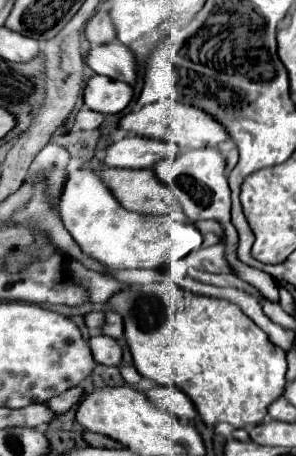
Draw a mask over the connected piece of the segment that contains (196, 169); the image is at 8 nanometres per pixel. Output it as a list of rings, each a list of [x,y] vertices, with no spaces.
[[[230,137],[229,139],[225,139],[225,141],[221,141],[217,147],[204,147],[204,149],[195,149],[195,151],[185,151],[185,153],[181,153],[180,147],[176,144],[169,141],[165,143],[170,143],[175,147],[175,153],[173,155],[169,155],[169,157],[161,159],[157,165],[155,165],[155,173],[159,175],[159,179],[161,181],[165,181],[167,185],[175,185],[175,187],[181,187],[183,191],[187,191],[187,195],[191,197],[191,199],[197,199],[197,201],[193,201],[191,205],[195,207],[195,211],[197,213],[185,213],[193,223],[195,221],[201,221],[201,219],[215,219],[215,221],[219,221],[221,223],[221,227],[223,227],[223,233],[225,233],[225,237],[227,237],[227,247],[225,247],[225,259],[229,261],[229,265],[231,265],[231,269],[235,271],[235,275],[239,277],[239,279],[243,279],[243,281],[247,281],[247,283],[251,283],[253,287],[257,287],[267,299],[271,299],[271,301],[277,301],[279,299],[279,289],[277,289],[277,283],[275,283],[275,279],[273,277],[269,277],[269,273],[265,273],[265,271],[259,271],[259,269],[253,269],[253,267],[249,267],[249,265],[245,265],[243,261],[239,261],[239,257],[237,257],[237,229],[233,227],[233,223],[231,223],[231,191],[229,191],[229,185],[227,185],[227,174],[225,172],[226,169],[226,161],[229,156],[229,144],[231,144]]]

